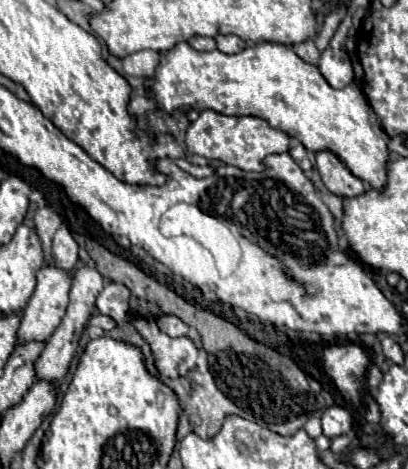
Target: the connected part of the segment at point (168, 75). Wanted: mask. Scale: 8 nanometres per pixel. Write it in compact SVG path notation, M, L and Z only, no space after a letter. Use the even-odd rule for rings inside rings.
M187 42L175 44L171 50L161 54L159 66L153 72L153 84L149 86L157 108L163 114L189 112L189 110L215 110L227 116L257 116L265 118L271 128L281 130L297 138L307 150L331 150L337 154L345 166L361 180L369 182L373 188L385 184L385 160L389 160L389 136L381 128L373 108L369 108L363 90L357 82L335 90L331 88L317 66L301 60L293 48L275 42L257 42L255 46L243 48L237 54L223 54L221 50L197 52Z

